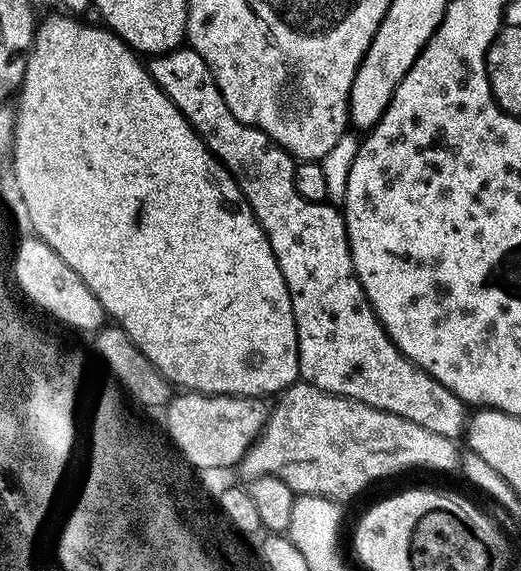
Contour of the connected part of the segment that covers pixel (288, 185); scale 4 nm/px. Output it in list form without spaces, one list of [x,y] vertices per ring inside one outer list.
[[[183,46],[175,52],[153,57],[148,67],[153,80],[164,90],[164,94],[168,94],[168,98],[172,98],[180,114],[188,118],[212,155],[232,174],[244,198],[252,206],[252,214],[256,214],[256,222],[260,222],[272,246],[272,254],[276,254],[280,274],[284,274],[284,282],[288,286],[296,322],[299,377],[328,394],[346,396],[376,410],[396,414],[408,422],[416,422],[416,426],[424,426],[424,430],[432,430],[432,434],[440,434],[440,438],[457,441],[466,430],[468,405],[459,396],[452,394],[452,390],[436,382],[436,378],[414,365],[390,341],[390,335],[378,321],[362,284],[354,274],[345,215],[329,202],[317,204],[300,198],[294,181],[294,157],[275,140],[268,138],[268,134],[240,122],[240,118],[228,110],[228,102],[224,102],[220,86],[216,86],[216,78],[212,78],[212,70],[208,70],[208,62],[204,62],[204,58],[200,58],[194,48]]]

